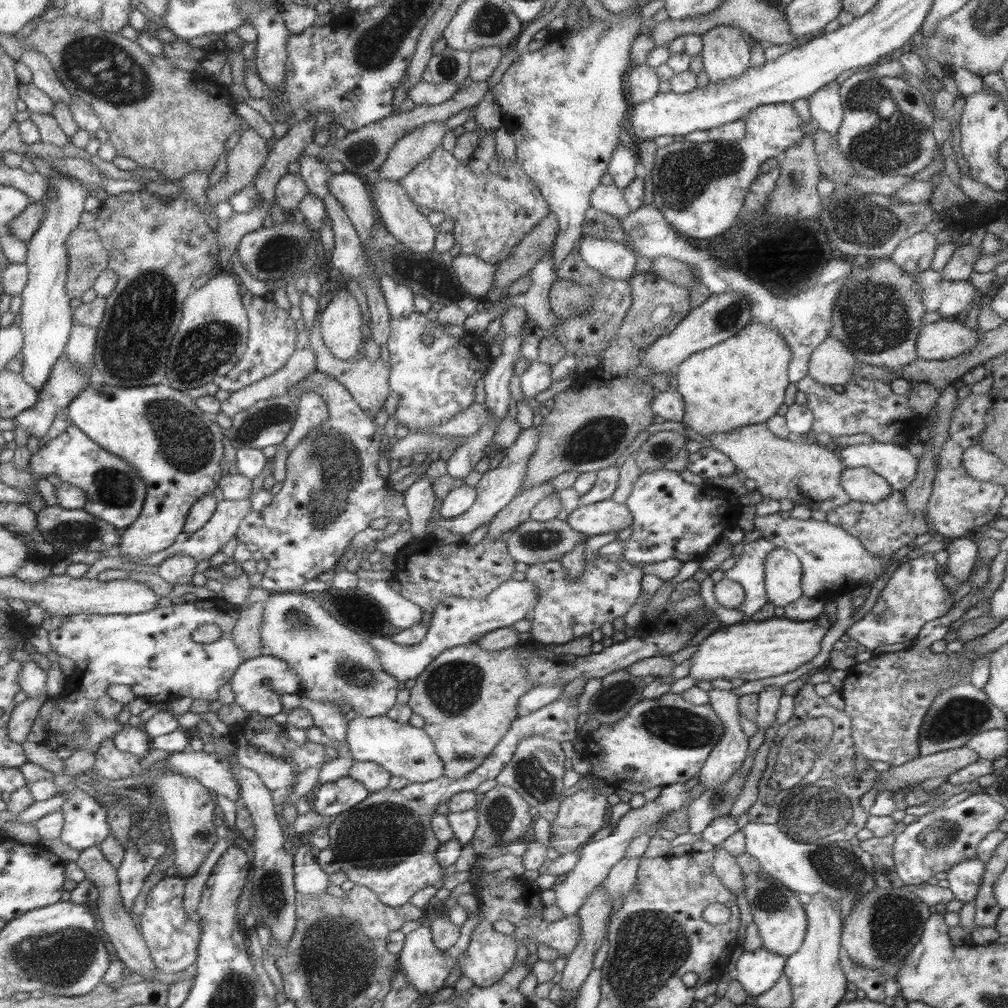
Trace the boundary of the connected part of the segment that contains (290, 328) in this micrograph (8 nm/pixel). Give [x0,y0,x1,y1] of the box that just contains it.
[211,292,298,393]

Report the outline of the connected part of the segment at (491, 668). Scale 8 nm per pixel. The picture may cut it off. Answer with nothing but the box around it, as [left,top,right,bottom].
[408,641,564,778]

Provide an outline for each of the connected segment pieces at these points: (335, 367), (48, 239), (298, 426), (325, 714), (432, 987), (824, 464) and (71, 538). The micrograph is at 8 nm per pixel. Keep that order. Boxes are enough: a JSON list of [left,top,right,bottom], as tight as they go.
[[307,312,391,418],[21,169,87,391],[282,390,329,452],[280,693,348,745],[397,923,457,996],[706,424,850,512],[35,505,123,557]]

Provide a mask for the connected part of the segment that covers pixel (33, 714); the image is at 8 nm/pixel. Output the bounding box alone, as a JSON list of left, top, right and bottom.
[6,696,48,745]

